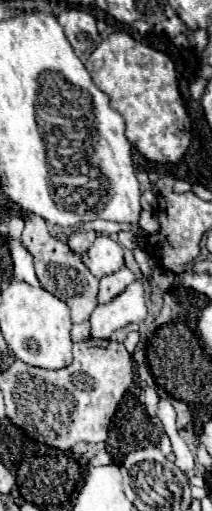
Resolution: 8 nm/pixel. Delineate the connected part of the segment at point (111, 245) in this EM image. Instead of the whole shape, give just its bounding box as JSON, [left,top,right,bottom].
[82,236,124,278]

